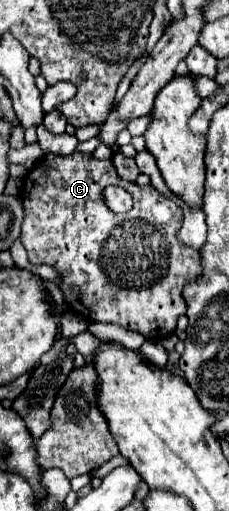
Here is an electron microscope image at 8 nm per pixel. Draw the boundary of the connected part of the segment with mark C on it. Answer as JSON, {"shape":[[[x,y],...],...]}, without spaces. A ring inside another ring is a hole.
{"shape":[[[81,152],[69,156],[47,154],[25,174],[21,198],[25,210],[21,242],[29,254],[29,262],[35,266],[53,266],[59,272],[63,300],[73,312],[85,316],[89,322],[119,324],[149,340],[161,340],[175,332],[177,318],[187,310],[181,290],[201,274],[197,250],[183,246],[175,236],[183,222],[183,212],[177,202],[161,196],[151,184],[137,186],[119,178],[111,160],[97,160],[93,154]],[[109,184],[123,186],[133,194],[133,210],[113,214],[103,204],[101,190]]]}

